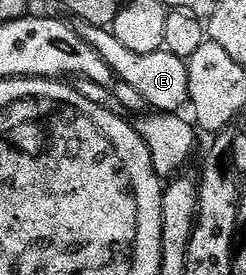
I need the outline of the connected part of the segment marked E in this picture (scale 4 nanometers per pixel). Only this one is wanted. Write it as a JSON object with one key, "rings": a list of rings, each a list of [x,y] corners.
{"rings":[[[78,22],[76,29],[84,40],[88,40],[96,48],[96,52],[100,52],[100,56],[112,68],[118,82],[132,84],[132,88],[136,88],[136,92],[140,92],[140,96],[144,96],[147,107],[163,114],[177,115],[182,110],[181,106],[185,107],[189,103],[188,68],[183,59],[169,54],[164,48],[156,52],[132,52],[132,48],[128,48],[125,44],[120,44],[120,40],[116,40],[113,29],[105,26]]]}

